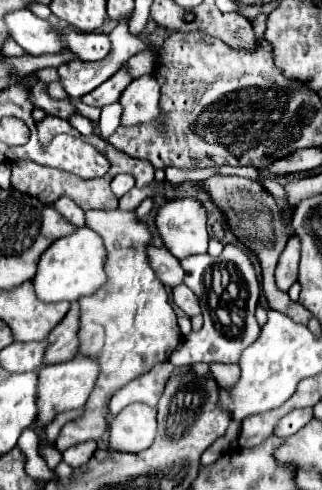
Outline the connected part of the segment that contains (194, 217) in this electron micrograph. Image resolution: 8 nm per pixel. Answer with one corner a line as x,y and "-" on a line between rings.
196,197
172,199
156,211
156,229
164,247
178,259
206,253
208,227
206,209

